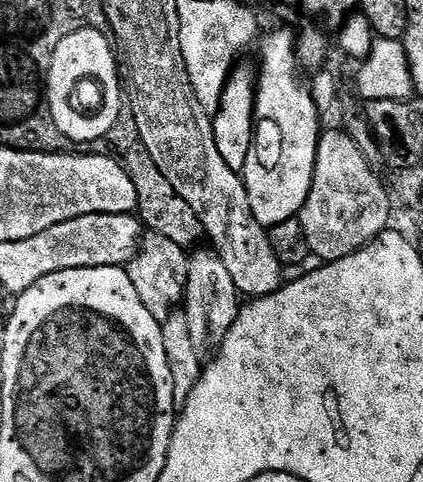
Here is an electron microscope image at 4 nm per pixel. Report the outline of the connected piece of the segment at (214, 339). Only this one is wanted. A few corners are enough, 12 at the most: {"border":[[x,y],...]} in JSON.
{"border":[[195,249],[184,313],[200,352],[221,346],[240,295],[221,257]]}

